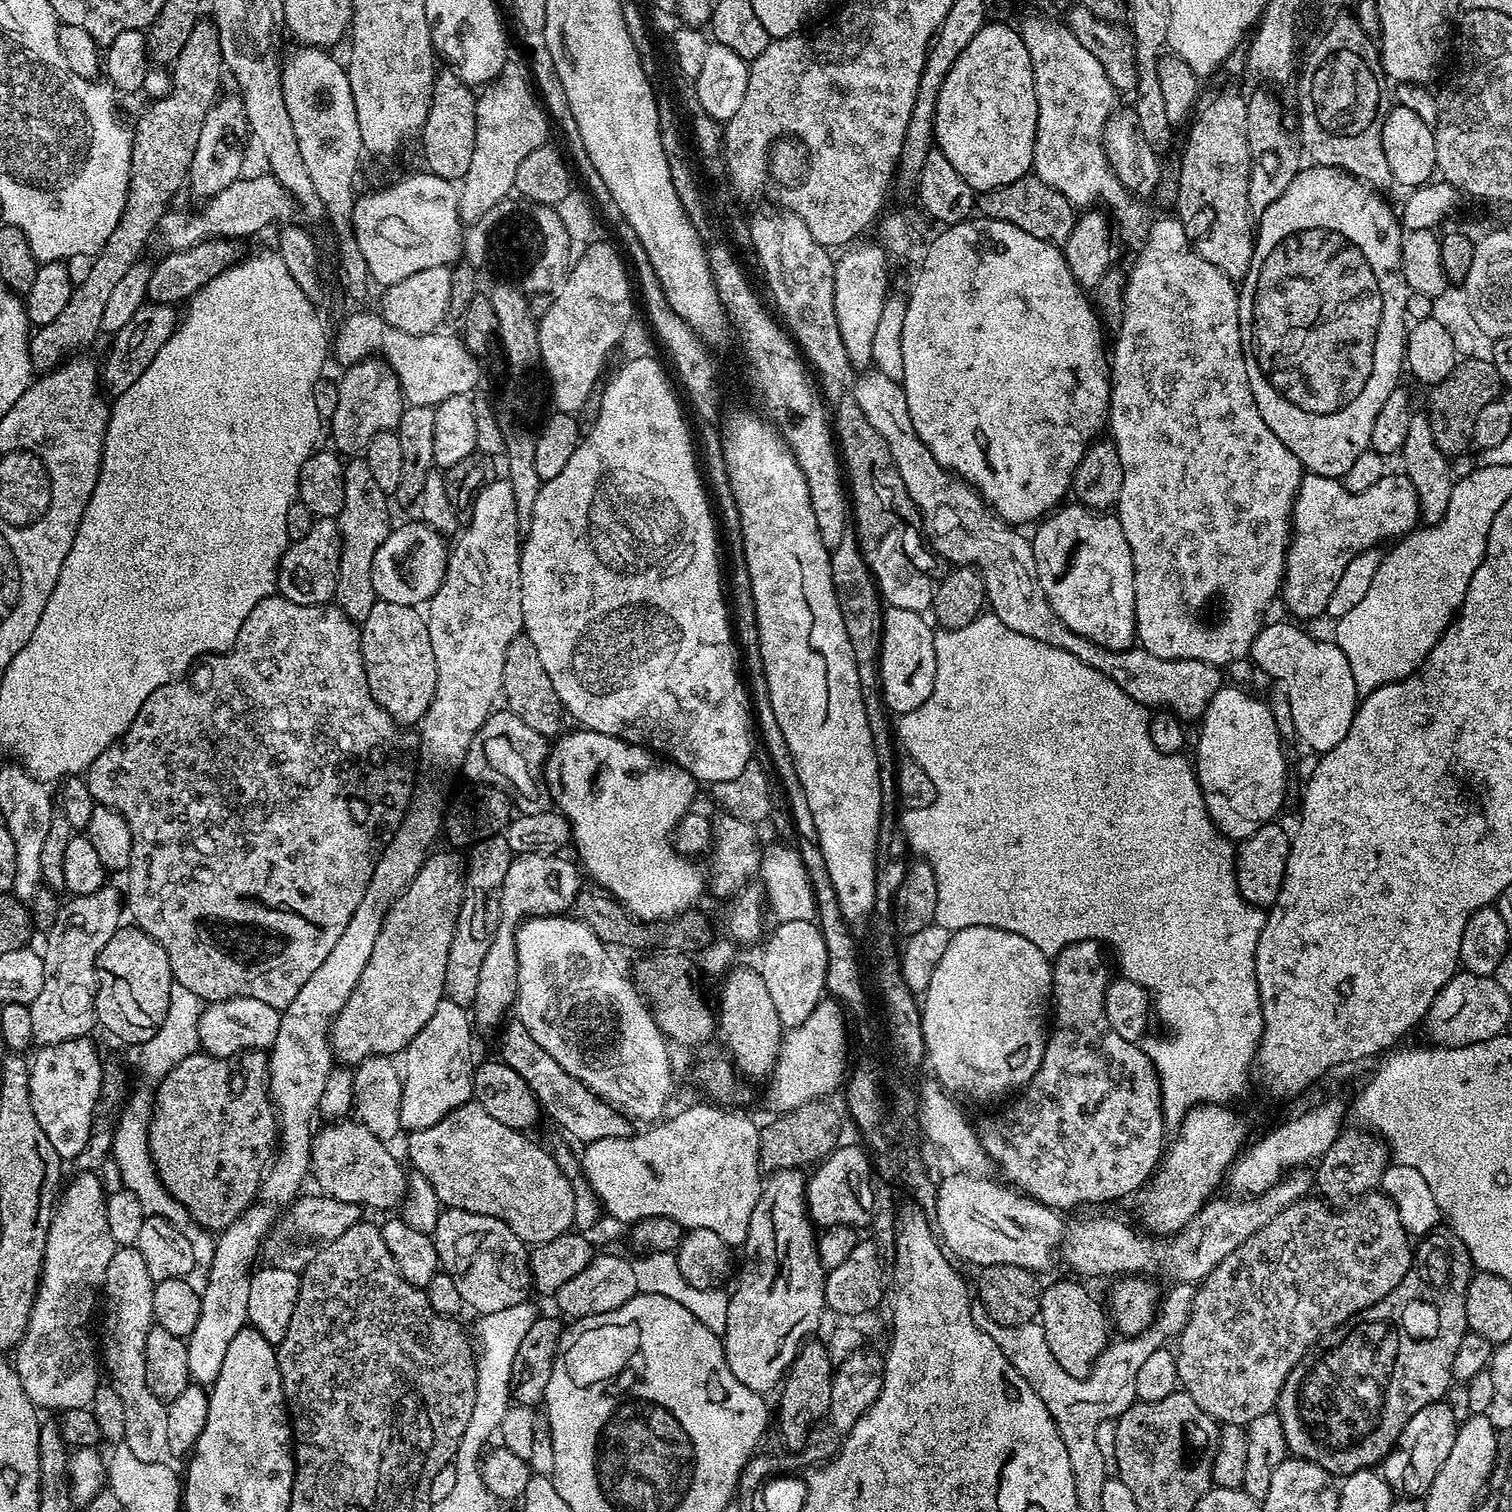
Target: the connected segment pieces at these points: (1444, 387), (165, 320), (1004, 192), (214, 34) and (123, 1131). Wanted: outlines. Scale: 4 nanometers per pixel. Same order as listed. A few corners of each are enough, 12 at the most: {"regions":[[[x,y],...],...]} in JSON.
{"regions":[[[1461,359],[1428,396],[1426,422],[1454,458],[1501,395],[1492,361]],[[146,302],[111,337],[99,369],[115,398],[176,332],[177,309]],[[1034,174],[976,192],[985,220],[1063,246],[1074,205]],[[200,18],[172,89],[136,120],[114,234],[54,322],[31,333],[35,371],[101,335],[114,286],[187,185],[217,103],[219,34]],[[154,1096],[127,1101],[110,1156],[145,1213],[167,1220],[171,1195],[148,1153]]]}

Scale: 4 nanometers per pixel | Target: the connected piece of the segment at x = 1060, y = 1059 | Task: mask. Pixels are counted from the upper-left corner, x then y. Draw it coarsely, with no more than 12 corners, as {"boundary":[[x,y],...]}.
{"boundary":[[1101,945],[1052,964],[1040,1068],[976,1137],[1057,1210],[1139,1193],[1160,1076],[1104,1013]]}

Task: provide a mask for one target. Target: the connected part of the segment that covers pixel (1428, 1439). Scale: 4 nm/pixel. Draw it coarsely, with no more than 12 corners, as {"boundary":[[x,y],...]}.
{"boundary":[[1444,1402],[1422,1406],[1382,1462],[1393,1493],[1427,1493],[1454,1446]]}

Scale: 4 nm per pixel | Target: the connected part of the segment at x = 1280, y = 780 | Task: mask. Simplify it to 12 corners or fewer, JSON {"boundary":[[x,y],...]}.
{"boundary":[[1221,687],[1194,771],[1219,835],[1277,819],[1290,760],[1265,701]]}

